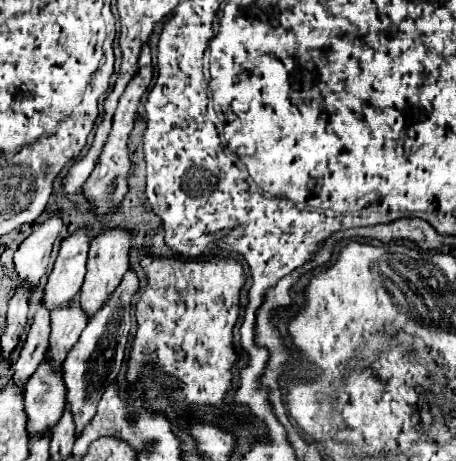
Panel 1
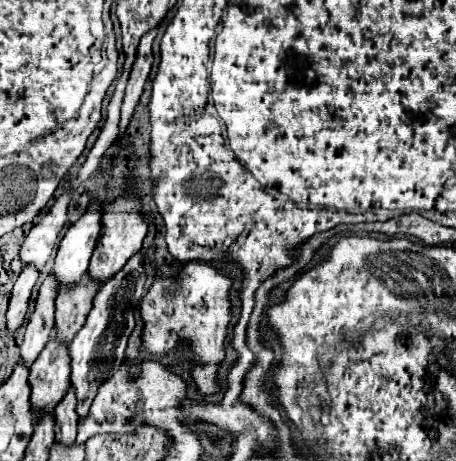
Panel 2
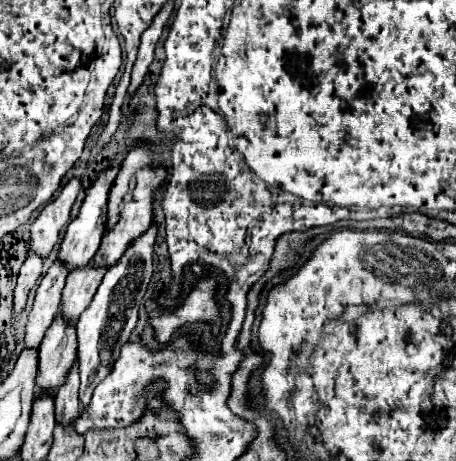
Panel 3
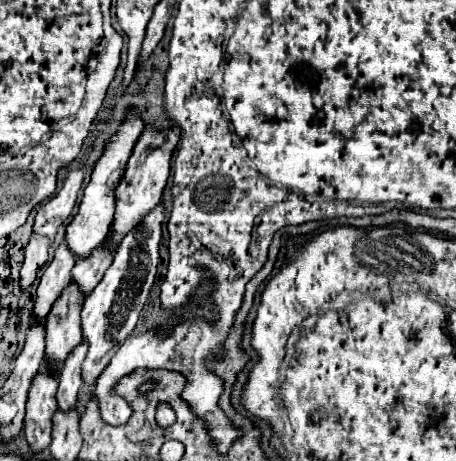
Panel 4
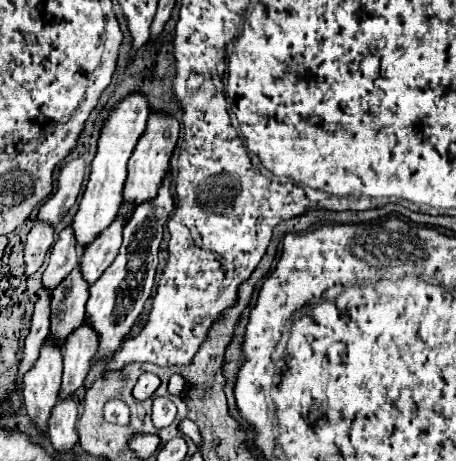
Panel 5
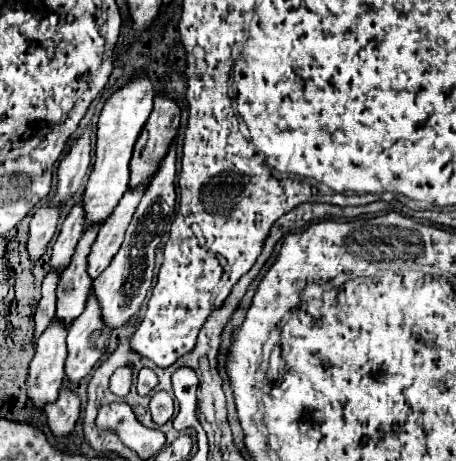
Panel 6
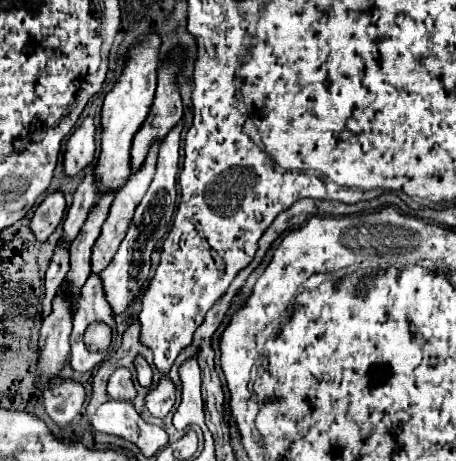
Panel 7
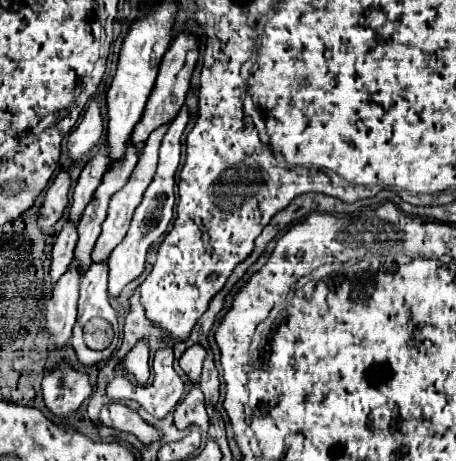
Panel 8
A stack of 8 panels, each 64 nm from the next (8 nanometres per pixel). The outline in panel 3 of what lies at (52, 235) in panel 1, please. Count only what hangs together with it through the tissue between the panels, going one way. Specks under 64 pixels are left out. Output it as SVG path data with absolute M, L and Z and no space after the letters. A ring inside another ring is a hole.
M72 178L60 192L60 196L44 206L40 216L34 220L30 228L28 250L38 254L42 260L50 254L54 244L58 242L58 234L64 226L70 224L70 208L80 192L80 178Z

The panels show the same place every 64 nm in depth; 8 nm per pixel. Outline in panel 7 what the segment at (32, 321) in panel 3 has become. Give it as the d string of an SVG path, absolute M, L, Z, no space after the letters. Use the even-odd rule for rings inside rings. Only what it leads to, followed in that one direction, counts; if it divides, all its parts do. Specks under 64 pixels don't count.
M90 168L88 174L82 178L82 184L80 184L78 192L74 194L72 206L66 212L66 218L64 218L64 224L62 224L64 232L62 232L60 242L72 244L76 240L80 228L84 226L84 222L88 218L90 208L94 206L94 200L96 200L96 196L92 196L92 168Z

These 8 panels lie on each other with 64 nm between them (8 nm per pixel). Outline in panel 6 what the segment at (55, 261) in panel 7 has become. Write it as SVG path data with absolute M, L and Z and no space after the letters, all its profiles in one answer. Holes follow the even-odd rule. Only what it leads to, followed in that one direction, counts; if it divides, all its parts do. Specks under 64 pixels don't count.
M46 274L44 282L42 282L42 298L36 306L36 314L34 314L34 336L32 336L32 344L36 344L36 340L42 336L42 332L48 328L48 324L54 318L54 310L56 310L56 284L58 284L58 276Z

